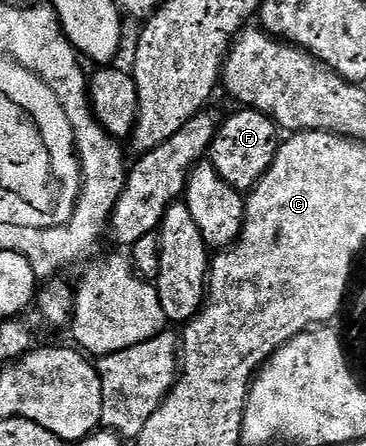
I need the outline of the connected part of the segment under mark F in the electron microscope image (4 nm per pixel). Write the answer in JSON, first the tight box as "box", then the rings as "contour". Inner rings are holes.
{"box":[210,108,282,192],"contour":[[[240,108],[237,111],[237,114],[230,115],[225,122],[223,119],[219,123],[216,135],[212,141],[210,161],[213,168],[218,172],[218,176],[222,176],[222,180],[226,180],[226,184],[230,184],[238,191],[248,192],[251,191],[252,187],[259,184],[264,178],[265,172],[274,164],[274,156],[277,150],[280,149],[282,141],[282,131],[275,120],[262,112],[251,108]]]}

